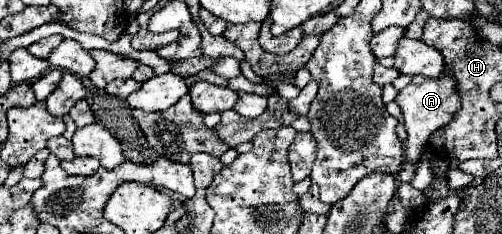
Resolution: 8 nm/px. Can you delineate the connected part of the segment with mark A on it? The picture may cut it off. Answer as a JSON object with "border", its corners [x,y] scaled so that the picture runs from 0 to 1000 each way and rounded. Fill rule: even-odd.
{"border":[[[831,321],[831,329],[823,329],[823,346],[807,380],[795,389],[787,440],[799,457],[799,474],[807,491],[807,551],[811,551],[811,577],[815,577],[815,594],[807,603],[811,688],[799,722],[799,739],[791,739],[791,765],[799,782],[815,782],[823,765],[827,688],[835,679],[835,662],[839,662],[851,594],[859,585],[859,568],[867,568],[871,551],[890,534],[906,500],[906,483],[918,466],[918,432],[914,432],[914,406],[910,406],[910,346],[894,321],[878,321],[878,329],[867,329],[867,338]]]}

